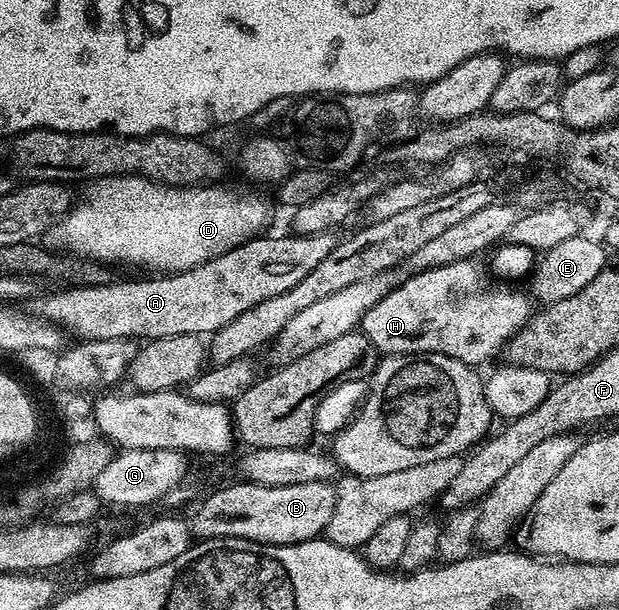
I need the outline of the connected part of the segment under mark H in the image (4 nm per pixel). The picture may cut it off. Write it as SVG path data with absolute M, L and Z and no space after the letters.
M463 259L411 276L367 309L361 319L361 334L386 356L428 353L450 355L470 365L487 362L529 322L531 299L508 282L491 281L486 268L477 265Z

